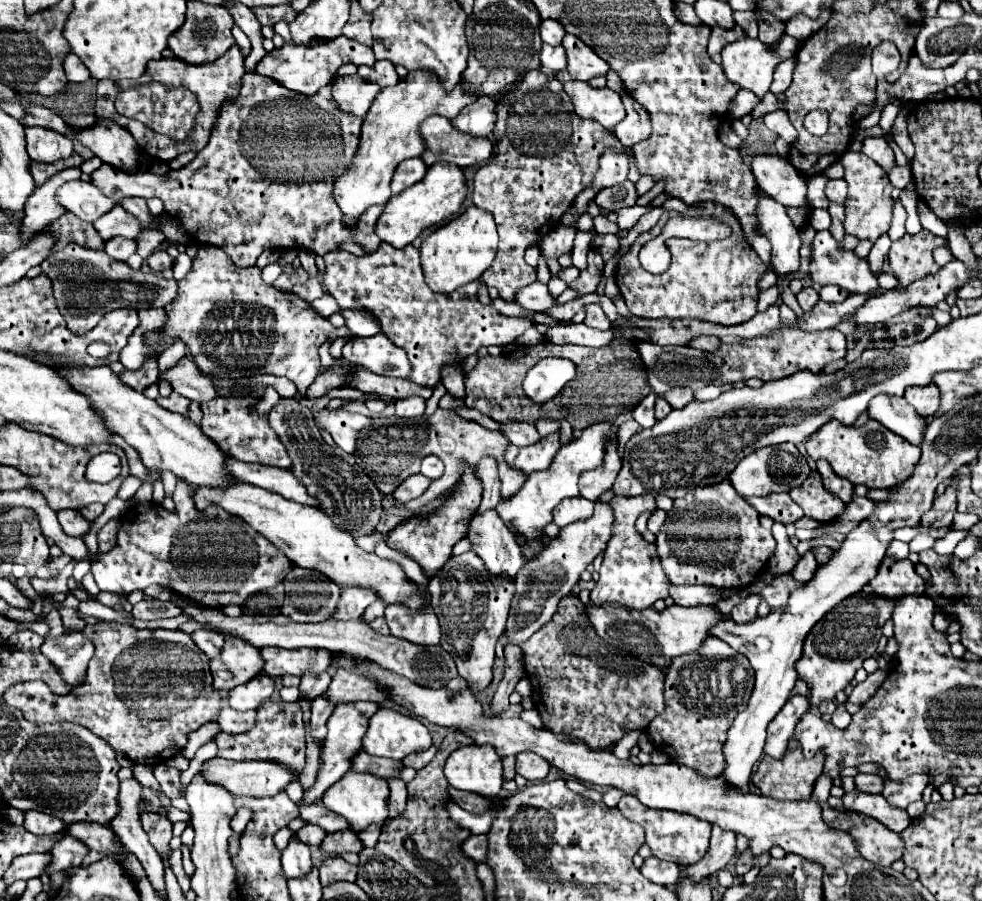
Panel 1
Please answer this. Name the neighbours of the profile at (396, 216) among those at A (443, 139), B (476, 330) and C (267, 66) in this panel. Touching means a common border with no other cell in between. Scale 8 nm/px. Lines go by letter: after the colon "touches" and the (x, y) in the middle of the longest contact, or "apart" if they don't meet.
A: touches (446, 162)
B: touches (396, 247)
C: apart

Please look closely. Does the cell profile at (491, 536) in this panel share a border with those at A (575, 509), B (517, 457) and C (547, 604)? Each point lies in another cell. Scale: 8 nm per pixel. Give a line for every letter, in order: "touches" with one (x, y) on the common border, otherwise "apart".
A: apart
B: apart
C: touches (518, 570)

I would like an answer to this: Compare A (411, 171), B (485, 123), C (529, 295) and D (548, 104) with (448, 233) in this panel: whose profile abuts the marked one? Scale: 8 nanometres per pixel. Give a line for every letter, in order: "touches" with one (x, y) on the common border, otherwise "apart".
A: apart
B: apart
C: apart
D: touches (497, 235)

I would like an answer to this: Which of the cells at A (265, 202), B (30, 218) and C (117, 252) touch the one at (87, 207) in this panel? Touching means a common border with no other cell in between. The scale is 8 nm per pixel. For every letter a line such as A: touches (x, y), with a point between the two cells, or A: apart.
A: touches (102, 191)
B: touches (58, 188)
C: apart

